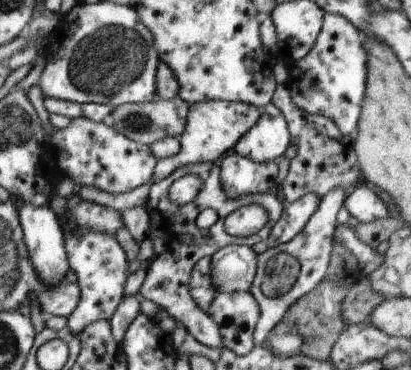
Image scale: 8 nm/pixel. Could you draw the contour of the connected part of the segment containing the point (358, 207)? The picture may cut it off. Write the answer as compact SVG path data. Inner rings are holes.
M358 186L345 195L343 206L357 224L382 220L388 213L382 200L366 186Z

